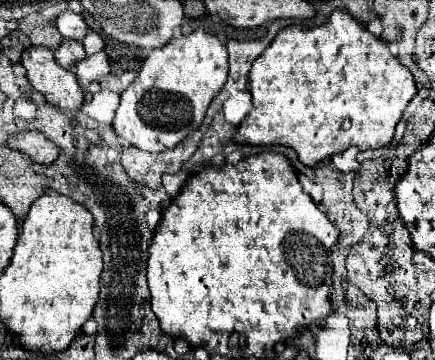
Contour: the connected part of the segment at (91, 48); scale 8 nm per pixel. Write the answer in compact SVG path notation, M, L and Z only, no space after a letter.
M91 31L91 35L83 39L83 47L85 47L87 55L95 55L95 53L103 51L105 43L103 43L103 39L101 39L101 37L99 37L95 31Z

